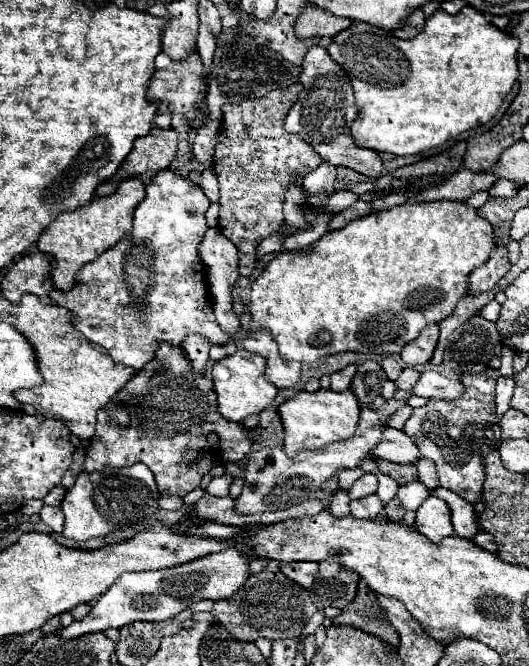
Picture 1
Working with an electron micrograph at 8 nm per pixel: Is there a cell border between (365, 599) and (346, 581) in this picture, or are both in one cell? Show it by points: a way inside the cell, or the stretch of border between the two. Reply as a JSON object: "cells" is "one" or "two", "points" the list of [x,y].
{"cells":"two","points":[[342,610],[355,598],[360,578]]}

